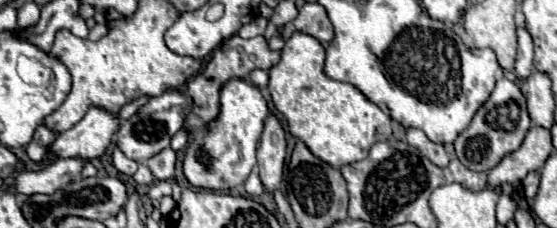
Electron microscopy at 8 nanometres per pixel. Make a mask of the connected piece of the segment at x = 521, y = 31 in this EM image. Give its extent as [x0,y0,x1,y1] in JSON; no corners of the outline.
[516,26,534,80]

